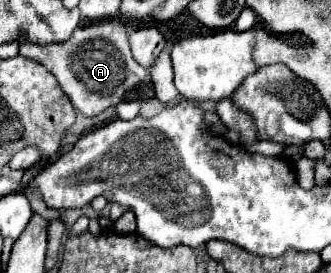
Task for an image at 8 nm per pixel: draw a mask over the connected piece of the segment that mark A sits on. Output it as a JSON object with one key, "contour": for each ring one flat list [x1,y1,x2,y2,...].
{"contour":[[107,20,107,22,97,22,97,24,89,24,83,28,77,28,69,40,65,42,49,42,49,46,41,46,37,42,29,42,25,38,25,34,19,34,19,50,25,58,37,60,41,62,47,70,53,72,53,76,57,78,57,82,61,84,61,88,65,90,65,94,71,98,73,106,83,112,85,116,97,116,101,114,105,108,115,106,117,102,123,100,123,94,137,86,139,82,143,82,147,78,147,70,143,66,139,66,133,56,131,56,131,48,129,48,129,40,127,40,127,28,123,22,119,20]]}

